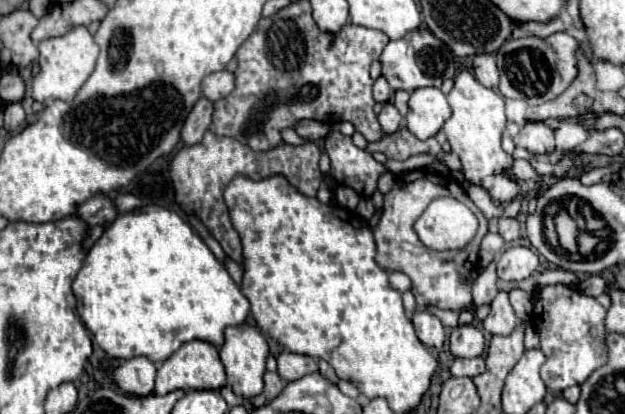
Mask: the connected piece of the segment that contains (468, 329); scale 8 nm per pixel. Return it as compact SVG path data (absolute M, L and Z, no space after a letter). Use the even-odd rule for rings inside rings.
M471 324L457 326L457 328L453 328L451 338L449 338L449 350L457 358L475 358L475 356L483 354L485 338L483 338L481 330L477 330Z

